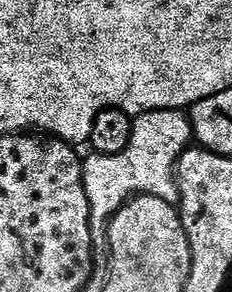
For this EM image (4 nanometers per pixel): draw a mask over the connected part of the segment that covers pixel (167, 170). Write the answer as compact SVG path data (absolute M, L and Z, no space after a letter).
M184 110L152 111L136 116L127 149L114 155L89 153L84 156L81 172L90 212L112 213L135 195L154 195L171 204L178 202L177 162L194 142L193 127Z

